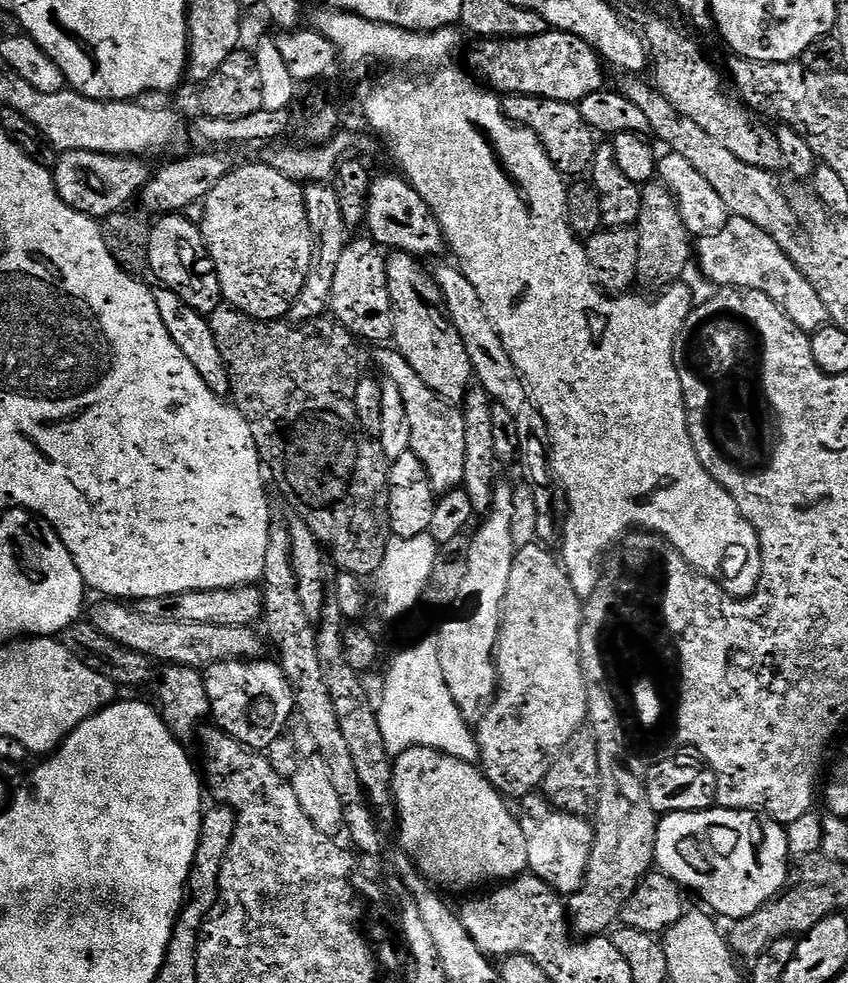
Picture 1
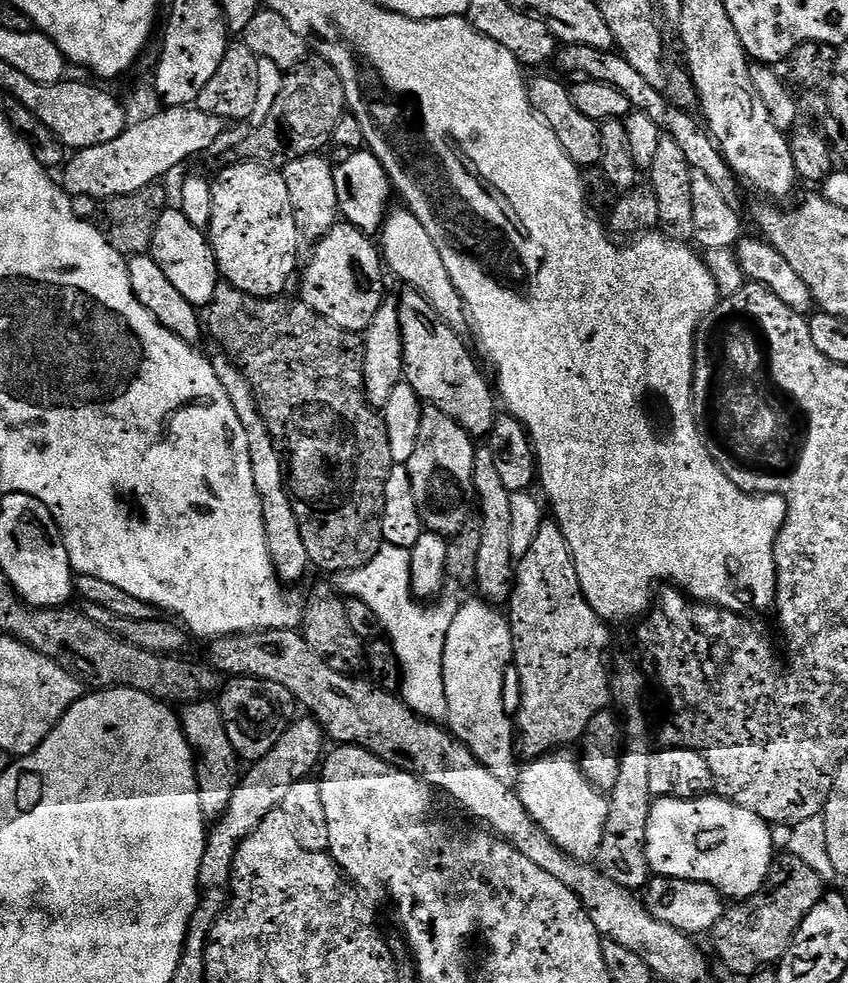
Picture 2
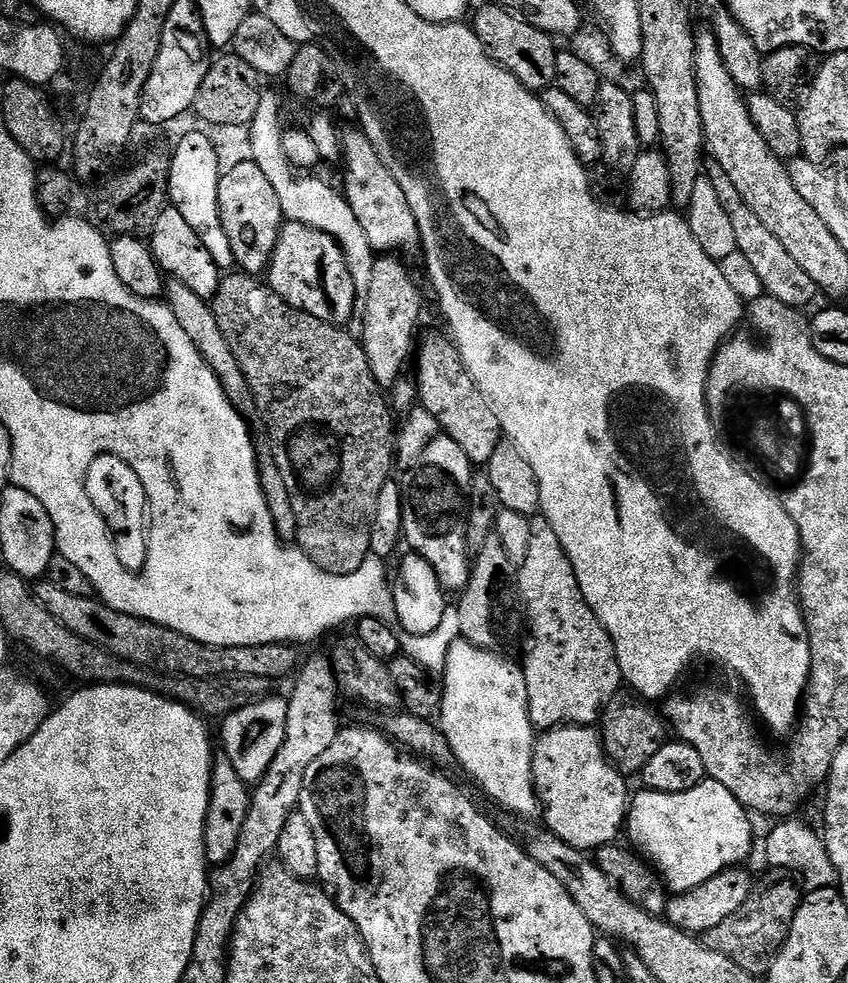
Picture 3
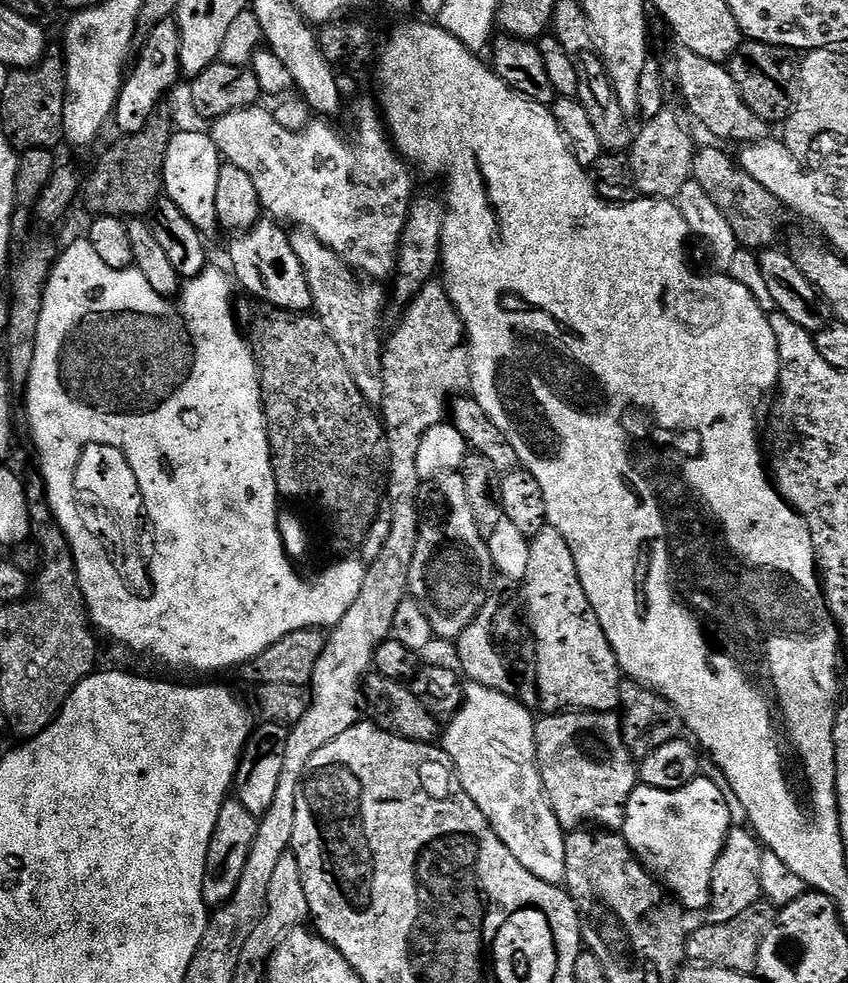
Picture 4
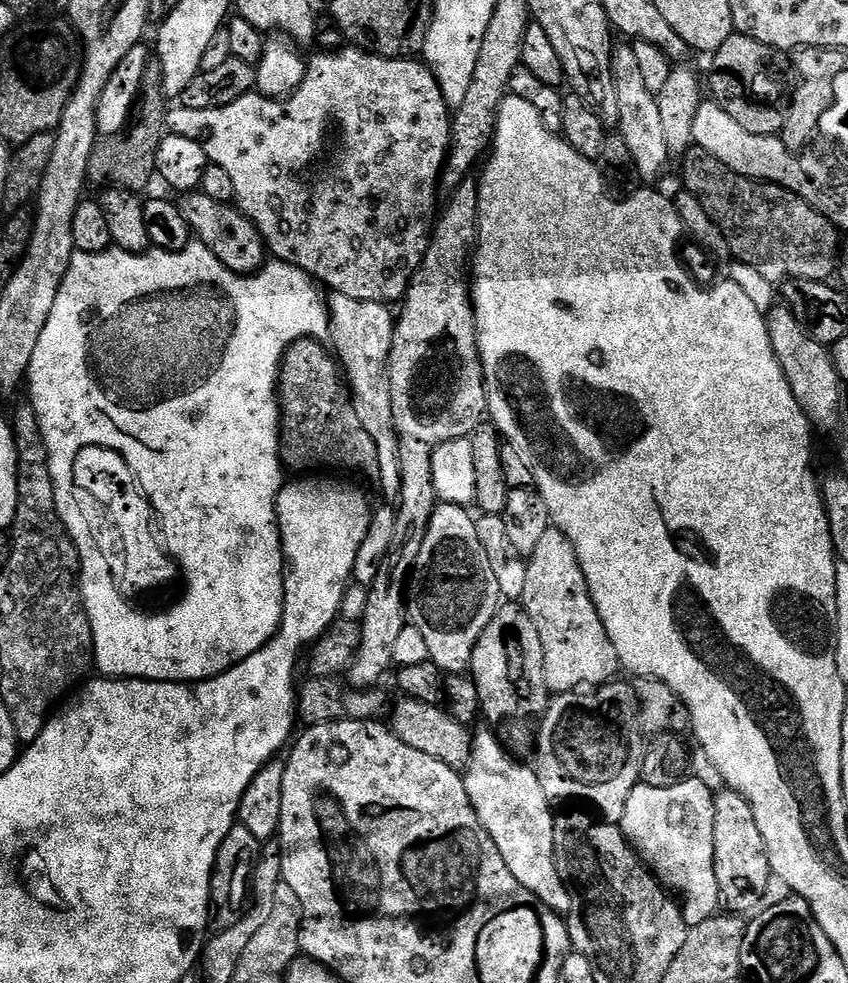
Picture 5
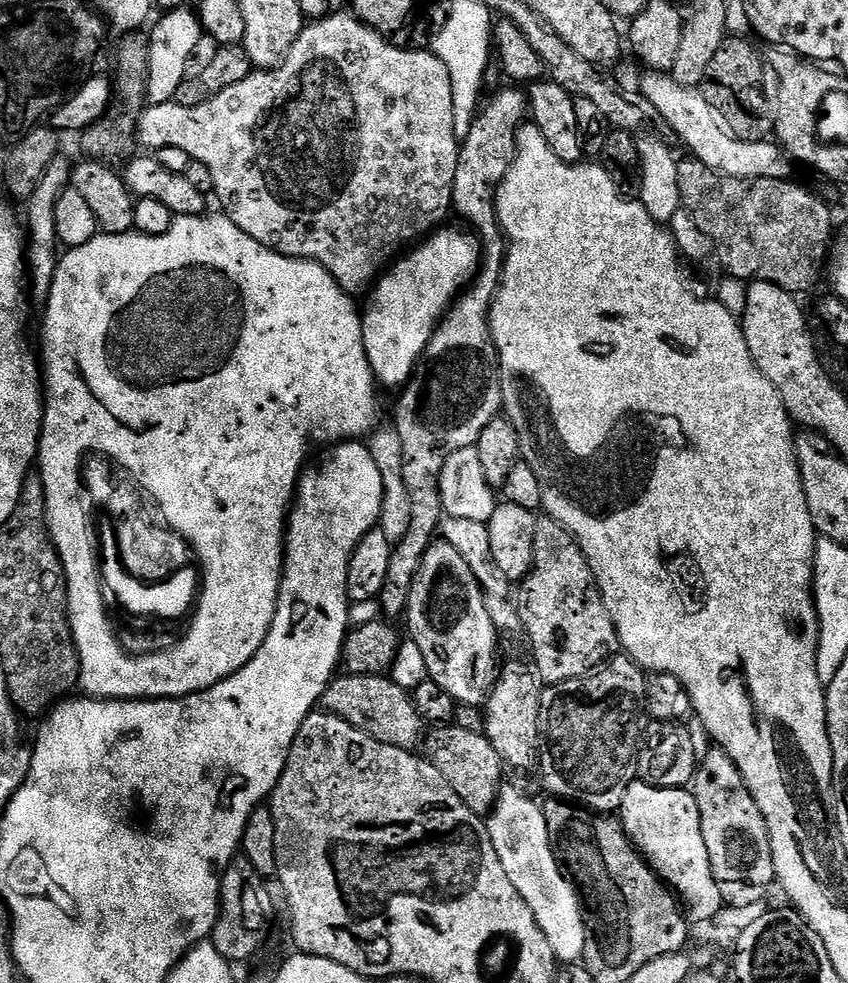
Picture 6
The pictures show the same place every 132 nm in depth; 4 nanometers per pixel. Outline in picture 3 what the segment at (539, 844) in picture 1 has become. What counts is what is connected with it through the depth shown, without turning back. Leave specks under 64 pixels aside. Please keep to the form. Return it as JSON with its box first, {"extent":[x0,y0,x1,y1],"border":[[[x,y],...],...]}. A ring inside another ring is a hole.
{"extent":[532,726,630,854],"border":[[[565,726],[563,728],[549,728],[537,739],[536,748],[532,751],[532,781],[536,783],[536,798],[540,802],[542,809],[542,817],[546,823],[547,831],[554,833],[558,838],[562,838],[562,842],[566,842],[570,846],[577,848],[579,852],[585,854],[595,853],[597,850],[606,848],[617,843],[616,840],[626,828],[628,819],[628,810],[630,807],[630,791],[628,792],[629,781],[620,775],[619,770],[614,767],[608,756],[604,753],[604,742],[600,739],[600,733],[592,726]]]}

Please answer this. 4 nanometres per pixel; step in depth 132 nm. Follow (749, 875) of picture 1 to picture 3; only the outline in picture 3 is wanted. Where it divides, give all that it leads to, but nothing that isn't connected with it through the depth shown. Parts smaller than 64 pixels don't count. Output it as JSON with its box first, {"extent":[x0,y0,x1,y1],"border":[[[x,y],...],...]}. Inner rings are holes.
{"extent":[626,778,754,893],"border":[[[706,778],[698,786],[694,786],[694,790],[686,790],[682,794],[651,790],[640,790],[637,796],[635,793],[630,800],[626,836],[632,839],[631,847],[650,861],[651,867],[659,873],[663,883],[673,893],[689,892],[702,886],[719,872],[743,865],[743,860],[751,854],[754,846],[747,811],[738,802],[738,798],[734,798],[734,794],[726,790],[726,786],[711,778]]]}

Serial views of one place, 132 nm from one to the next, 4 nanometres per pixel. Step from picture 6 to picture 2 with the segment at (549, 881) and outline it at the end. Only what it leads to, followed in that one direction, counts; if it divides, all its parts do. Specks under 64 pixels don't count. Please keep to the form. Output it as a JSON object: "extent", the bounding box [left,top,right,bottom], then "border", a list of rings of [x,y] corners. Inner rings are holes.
{"extent":[444,599,517,781],"border":[[[483,599],[460,604],[446,634],[444,689],[448,703],[447,725],[494,778],[511,781],[517,775],[514,720],[504,709],[504,675],[514,660],[512,626],[507,615]]]}

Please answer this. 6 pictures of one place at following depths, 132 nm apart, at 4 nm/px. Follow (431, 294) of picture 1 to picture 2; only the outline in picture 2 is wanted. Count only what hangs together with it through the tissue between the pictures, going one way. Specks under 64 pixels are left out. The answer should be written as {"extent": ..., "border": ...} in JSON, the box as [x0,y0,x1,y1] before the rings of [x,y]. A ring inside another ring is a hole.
{"extent":[398,290,498,438],"border":[[[404,290],[398,296],[398,318],[402,326],[404,380],[425,405],[442,410],[473,438],[491,437],[498,415],[498,396],[480,373],[474,357],[468,353],[461,333],[450,327],[430,306],[421,292]]]}

